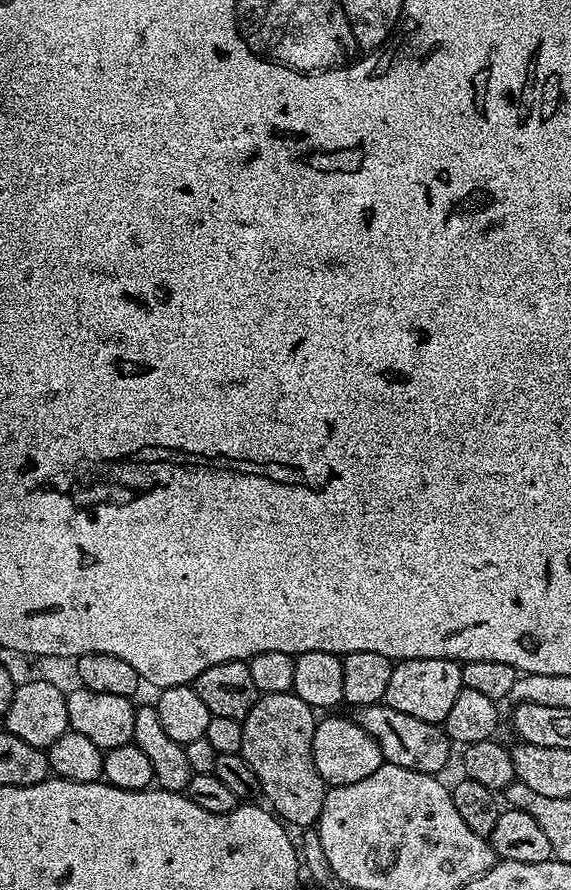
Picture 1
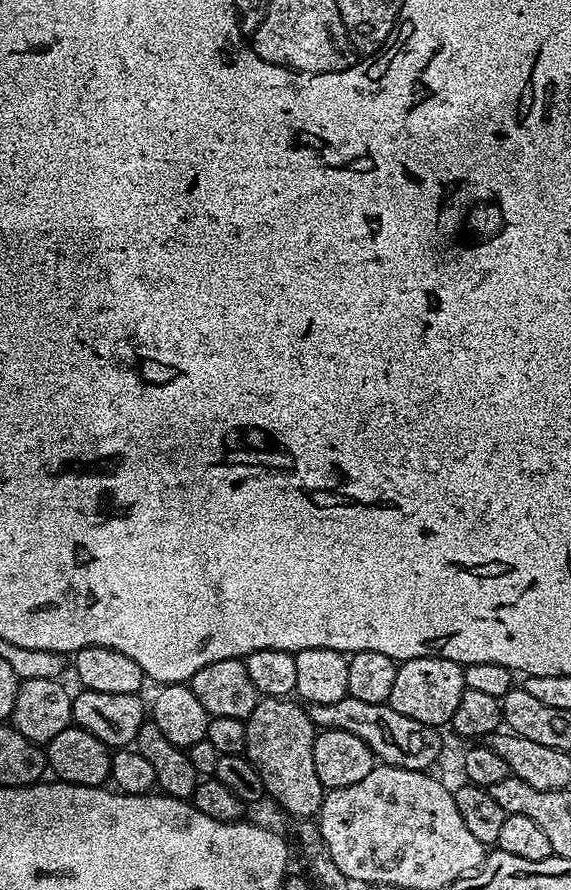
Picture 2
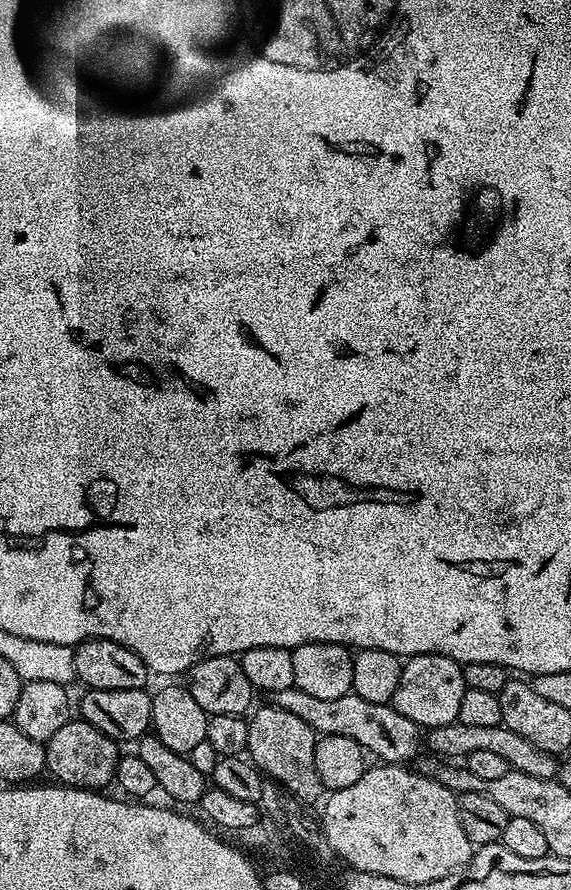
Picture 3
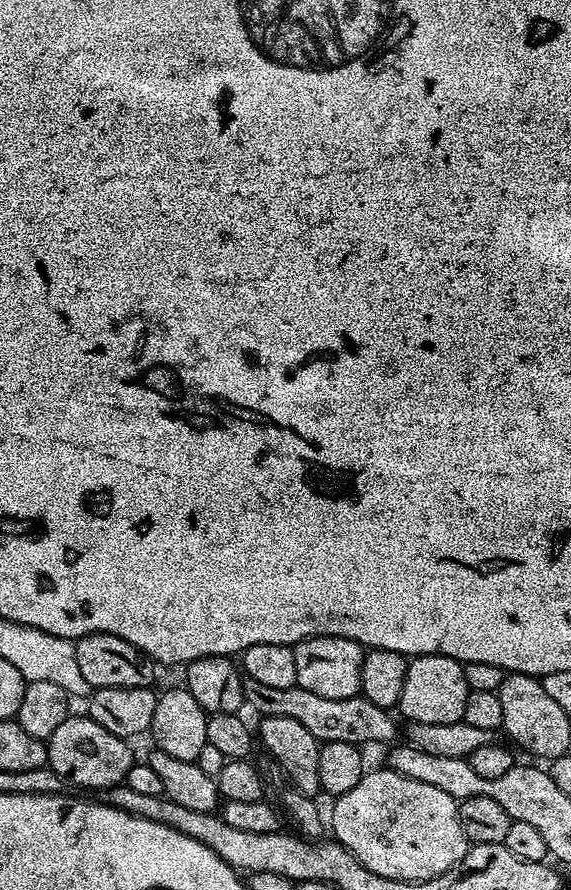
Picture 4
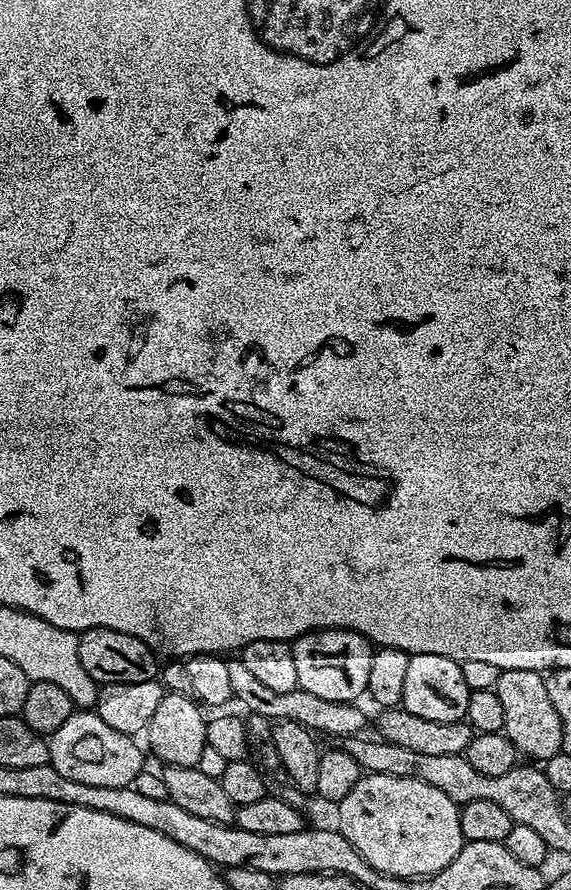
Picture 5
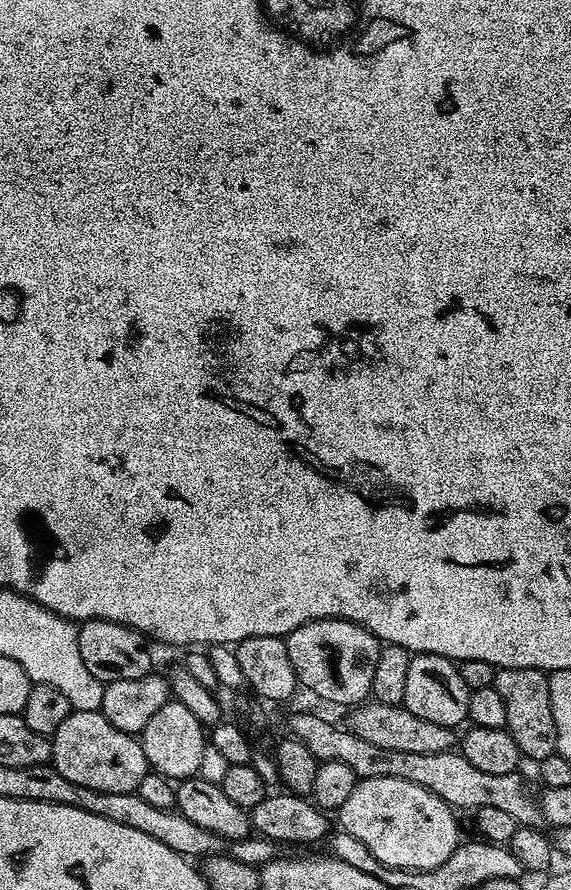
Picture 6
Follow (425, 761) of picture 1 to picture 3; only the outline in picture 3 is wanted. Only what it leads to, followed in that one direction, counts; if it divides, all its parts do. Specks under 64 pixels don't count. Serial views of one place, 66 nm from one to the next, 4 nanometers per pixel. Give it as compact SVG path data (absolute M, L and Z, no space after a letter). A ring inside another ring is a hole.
M297 688L271 693L270 700L277 708L290 710L290 714L302 718L302 722L306 722L306 726L313 728L320 736L354 738L354 742L358 742L358 746L362 746L365 753L372 755L373 752L377 756L375 759L385 764L404 766L421 755L420 725L398 714L398 710L391 704L366 702L366 698L358 698L354 694L342 698L313 698L310 694L306 694L306 690Z

